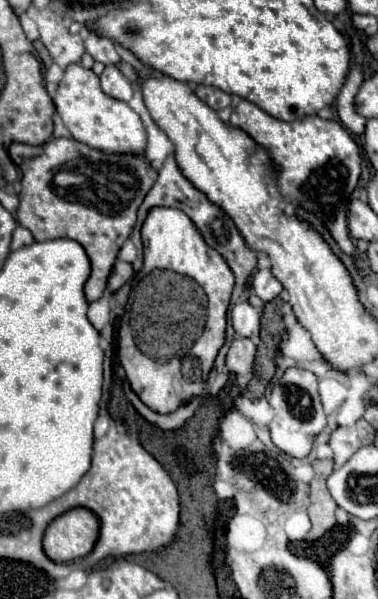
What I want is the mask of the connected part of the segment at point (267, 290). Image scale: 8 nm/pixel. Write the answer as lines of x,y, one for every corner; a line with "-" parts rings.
259,269
255,275
253,275
253,291
255,295
261,299
261,301
271,301
275,299
283,285
277,281
277,277
271,273
271,269

